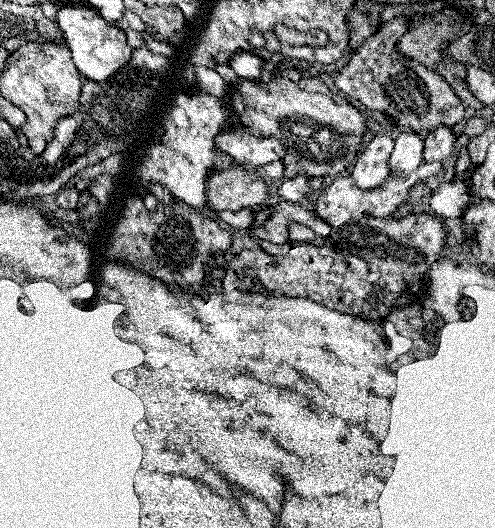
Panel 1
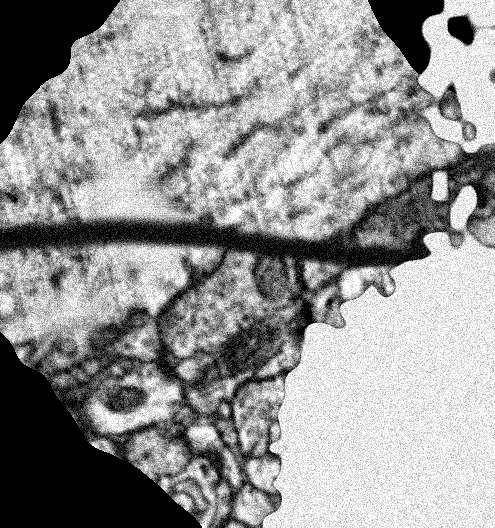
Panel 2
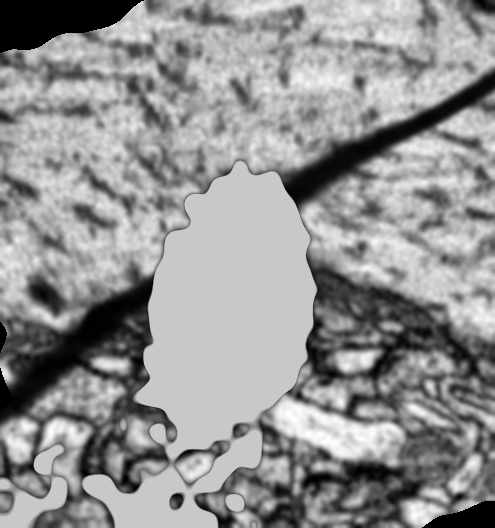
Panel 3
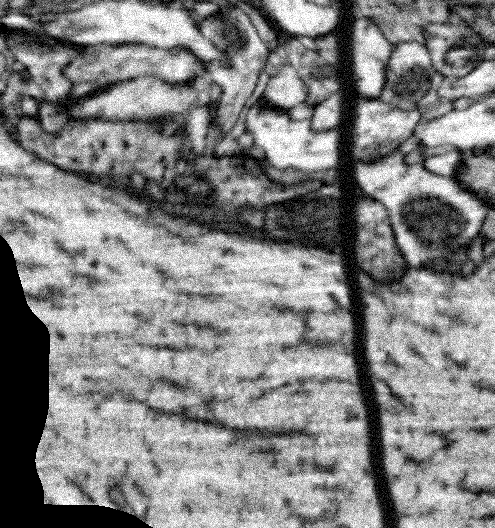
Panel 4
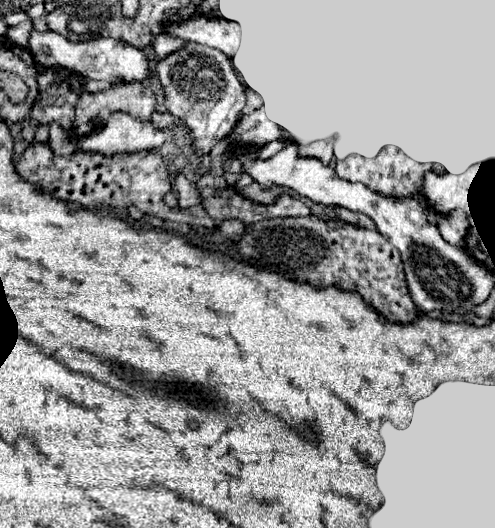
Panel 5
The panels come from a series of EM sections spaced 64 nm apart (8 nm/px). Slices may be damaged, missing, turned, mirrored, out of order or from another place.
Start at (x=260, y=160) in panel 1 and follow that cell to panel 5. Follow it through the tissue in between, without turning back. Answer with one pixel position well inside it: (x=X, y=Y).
(x=257, y=129)

